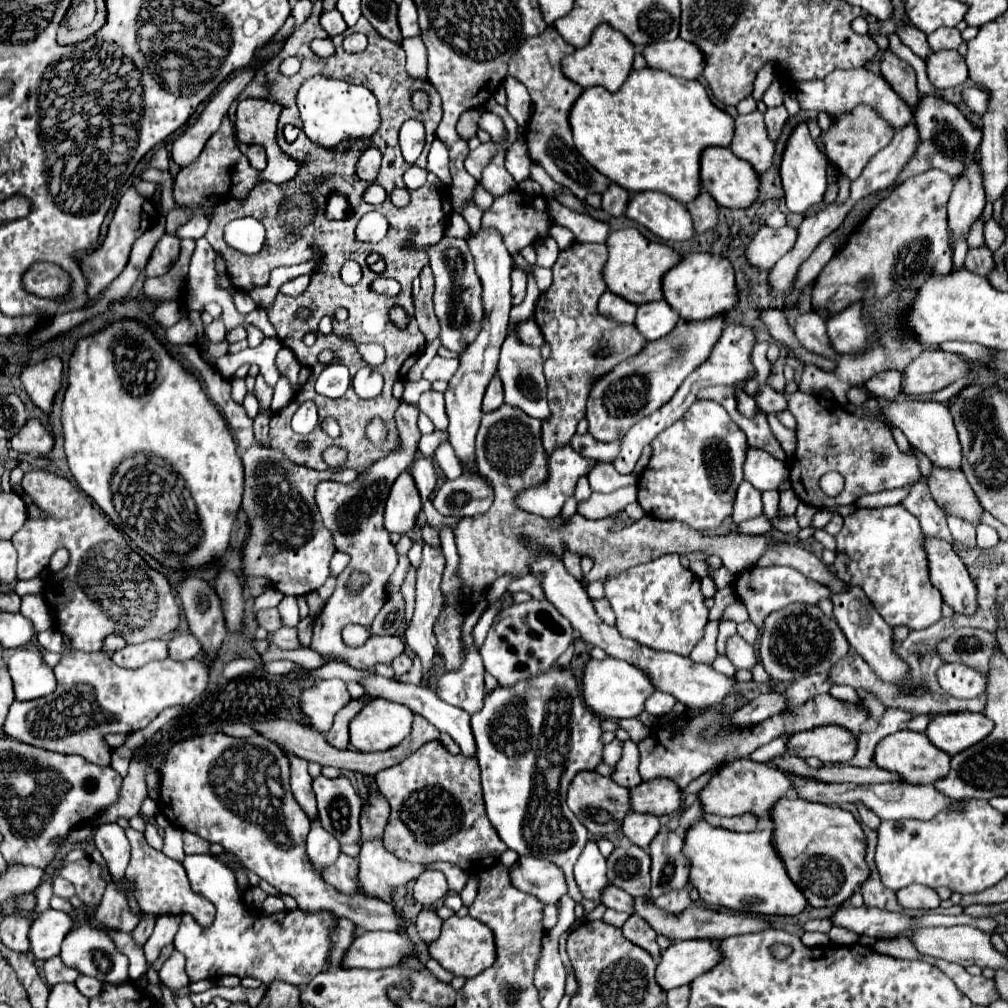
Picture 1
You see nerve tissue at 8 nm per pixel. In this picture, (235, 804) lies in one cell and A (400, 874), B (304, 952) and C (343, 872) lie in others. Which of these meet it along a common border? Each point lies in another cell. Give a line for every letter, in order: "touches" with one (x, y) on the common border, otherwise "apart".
A: touches (382, 899)
B: touches (318, 912)
C: touches (337, 889)

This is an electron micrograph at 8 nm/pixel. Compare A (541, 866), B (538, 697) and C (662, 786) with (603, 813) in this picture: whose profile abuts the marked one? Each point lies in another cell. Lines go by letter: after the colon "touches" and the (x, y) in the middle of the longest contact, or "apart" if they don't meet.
A: apart
B: touches (569, 807)
C: touches (628, 801)

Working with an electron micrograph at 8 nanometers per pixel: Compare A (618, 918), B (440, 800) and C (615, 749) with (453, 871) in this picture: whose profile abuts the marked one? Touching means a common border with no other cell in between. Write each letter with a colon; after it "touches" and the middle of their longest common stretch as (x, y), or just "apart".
A: apart
B: touches (451, 864)
C: apart

